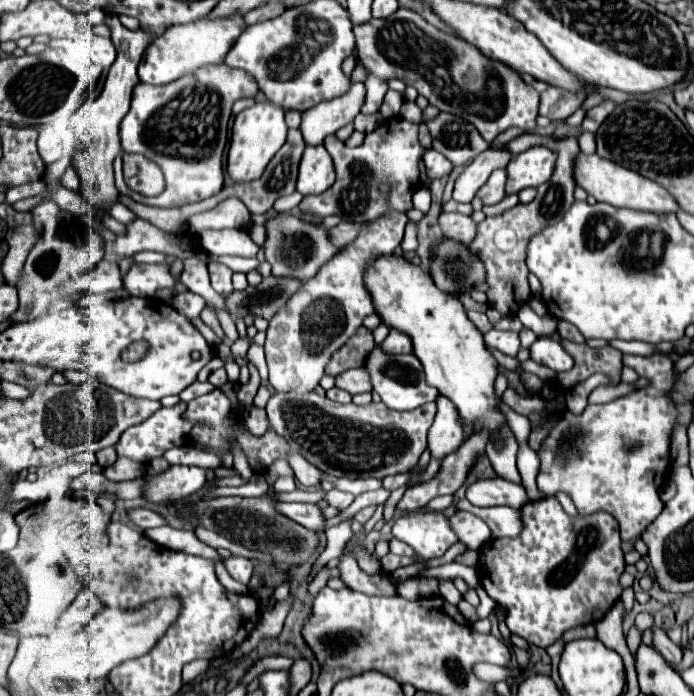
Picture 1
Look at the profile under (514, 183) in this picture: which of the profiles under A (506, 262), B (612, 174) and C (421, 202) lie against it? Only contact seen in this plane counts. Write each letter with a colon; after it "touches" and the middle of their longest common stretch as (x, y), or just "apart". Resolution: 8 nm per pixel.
A: touches (548, 147)
B: apart
C: apart

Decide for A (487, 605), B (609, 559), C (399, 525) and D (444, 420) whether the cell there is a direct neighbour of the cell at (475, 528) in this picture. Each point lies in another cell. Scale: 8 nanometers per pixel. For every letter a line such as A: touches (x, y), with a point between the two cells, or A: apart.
A: apart
B: touches (484, 544)
C: touches (454, 530)
D: apart

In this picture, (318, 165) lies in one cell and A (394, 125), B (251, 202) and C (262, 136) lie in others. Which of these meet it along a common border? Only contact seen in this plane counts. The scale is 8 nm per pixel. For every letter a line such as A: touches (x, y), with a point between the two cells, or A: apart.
A: touches (333, 170)
B: touches (298, 167)
C: apart

